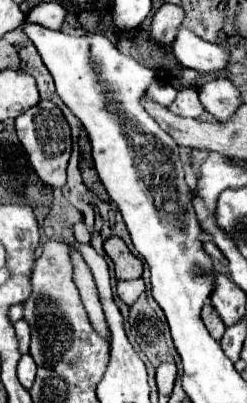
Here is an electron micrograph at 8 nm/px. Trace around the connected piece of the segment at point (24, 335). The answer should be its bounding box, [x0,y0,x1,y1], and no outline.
[16,322,31,354]

